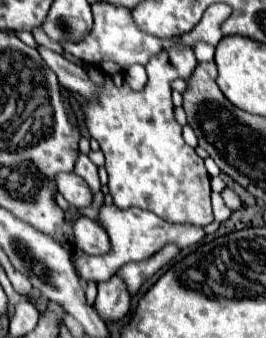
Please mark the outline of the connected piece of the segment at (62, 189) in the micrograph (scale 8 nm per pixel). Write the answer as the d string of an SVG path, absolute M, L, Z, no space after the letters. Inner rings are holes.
M58 173L54 177L58 193L74 207L84 209L92 205L92 193L84 179L80 179L76 173Z

